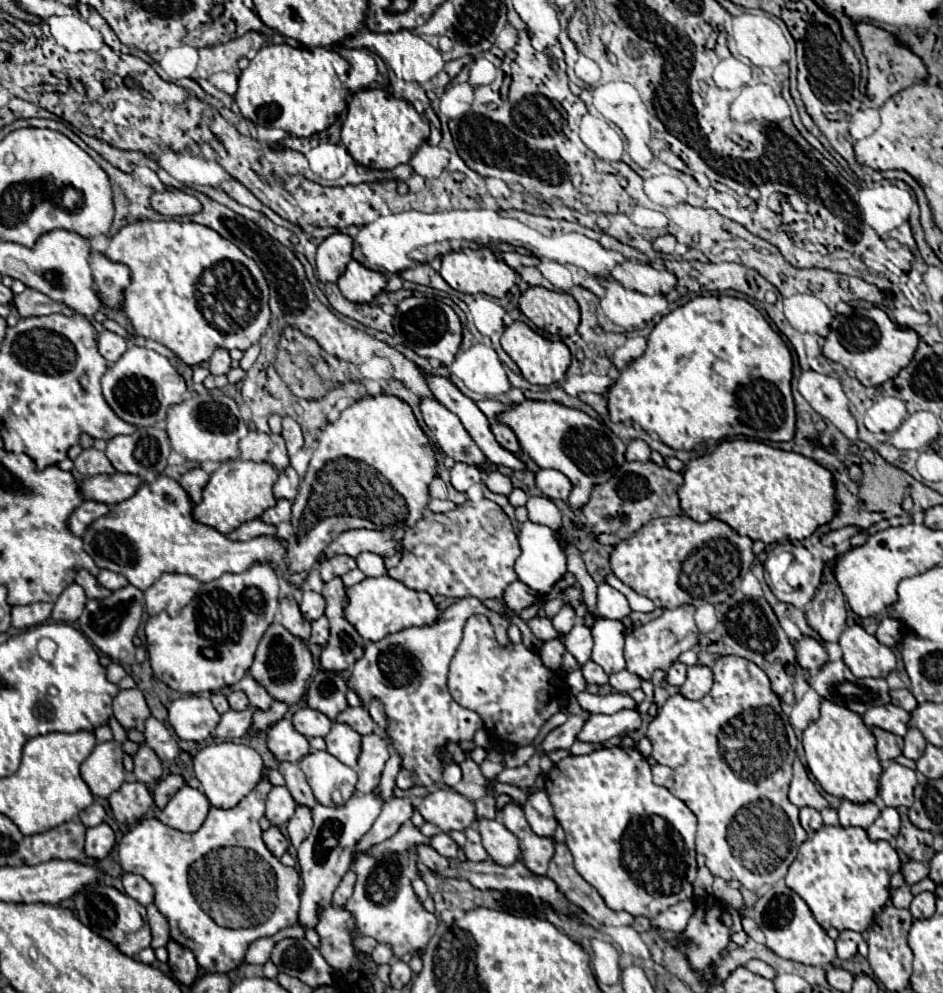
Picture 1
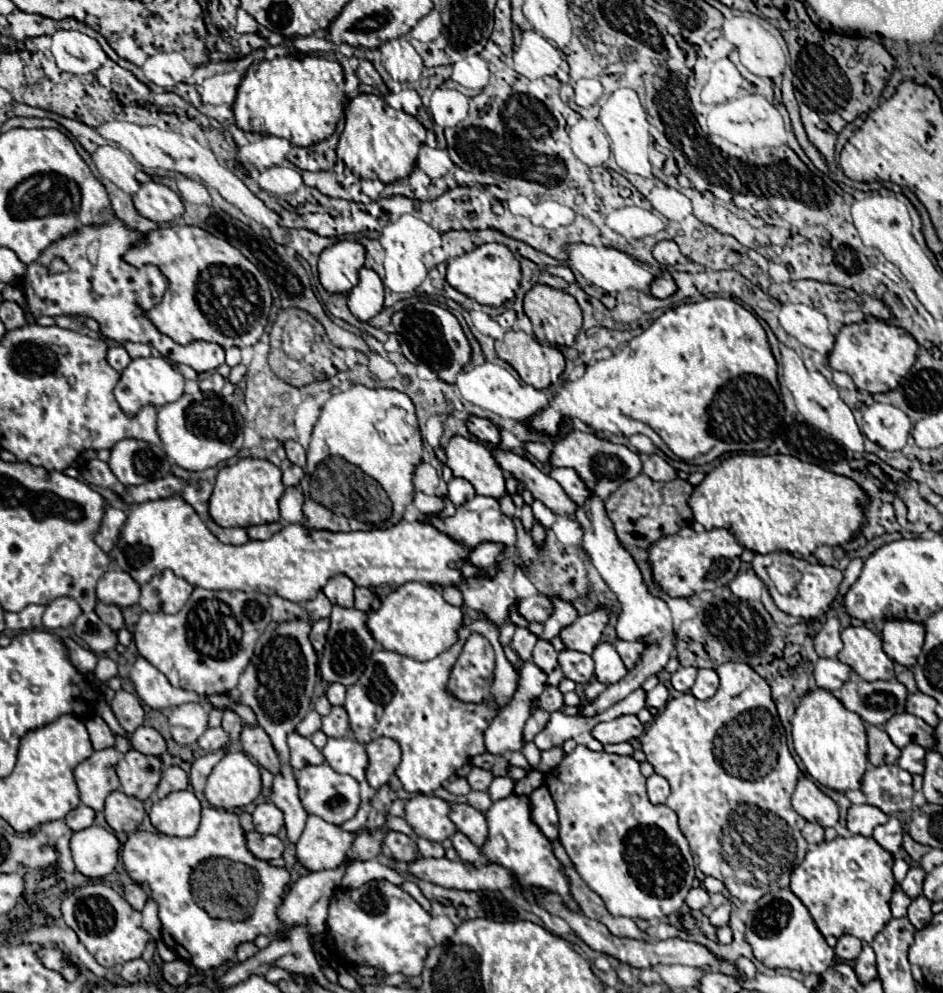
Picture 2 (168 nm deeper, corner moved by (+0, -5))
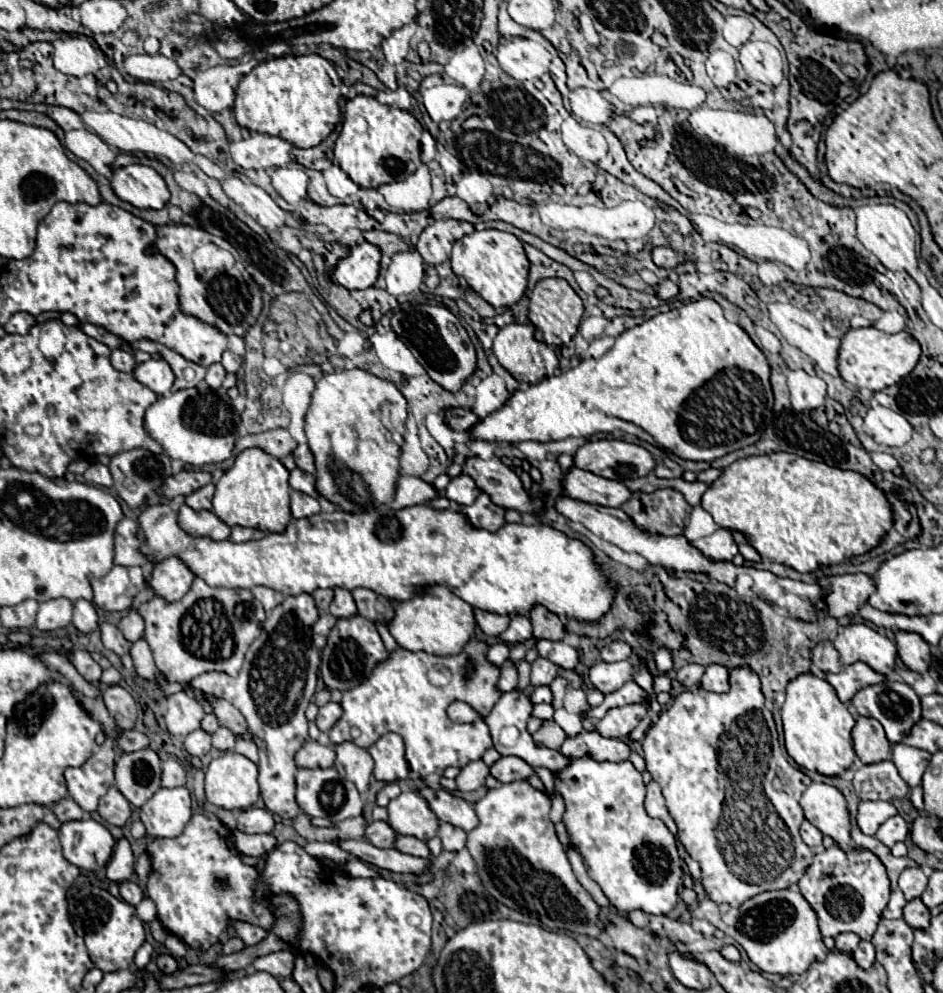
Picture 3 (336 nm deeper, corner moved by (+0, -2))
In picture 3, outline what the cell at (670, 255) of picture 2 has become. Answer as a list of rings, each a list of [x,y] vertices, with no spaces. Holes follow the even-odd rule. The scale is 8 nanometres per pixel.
[[[655,247],[653,249],[653,263],[657,267],[663,267],[663,269],[673,269],[677,267],[681,261],[679,261],[679,253],[675,253],[671,247]]]

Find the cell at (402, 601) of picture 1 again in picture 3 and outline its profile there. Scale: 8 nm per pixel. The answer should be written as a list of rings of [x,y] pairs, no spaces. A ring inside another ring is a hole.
[[[435,585],[425,589],[425,593],[419,597],[403,601],[395,607],[395,617],[389,623],[389,633],[407,651],[425,651],[431,655],[449,657],[463,651],[463,645],[475,633],[475,625],[473,607],[451,593],[445,585]]]

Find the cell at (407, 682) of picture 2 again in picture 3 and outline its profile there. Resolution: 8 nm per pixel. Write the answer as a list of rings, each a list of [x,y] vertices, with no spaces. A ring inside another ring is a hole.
[[[471,639],[465,649],[453,657],[437,657],[423,651],[413,653],[407,649],[393,651],[383,663],[375,667],[373,675],[367,681],[343,693],[343,715],[327,733],[329,743],[339,745],[343,741],[353,741],[357,747],[369,749],[385,733],[397,733],[405,741],[405,757],[411,765],[411,771],[423,777],[429,773],[443,775],[447,767],[463,767],[469,761],[481,759],[483,753],[493,747],[485,721],[453,723],[447,717],[445,709],[453,701],[471,705],[481,717],[485,717],[493,709],[493,705],[501,697],[501,693],[495,689],[499,669],[487,661],[487,649],[487,643]],[[469,659],[475,661],[471,675],[467,673]],[[435,665],[443,665],[451,673],[445,687],[437,687],[429,681],[429,667]]]

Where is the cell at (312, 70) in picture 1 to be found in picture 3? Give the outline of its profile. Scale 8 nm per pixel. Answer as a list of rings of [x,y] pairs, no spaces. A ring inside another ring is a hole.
[[[317,54],[301,55],[301,57],[295,57],[295,55],[273,57],[271,61],[263,61],[257,67],[253,67],[253,71],[239,81],[239,87],[235,91],[237,97],[235,97],[233,113],[237,123],[249,131],[281,137],[295,147],[309,149],[319,145],[341,119],[341,111],[337,105],[337,101],[341,98],[341,84],[342,80],[334,64]]]

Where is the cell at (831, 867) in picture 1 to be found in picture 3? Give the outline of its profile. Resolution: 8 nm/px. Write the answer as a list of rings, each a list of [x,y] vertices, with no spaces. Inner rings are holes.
[[[833,847],[815,855],[813,865],[799,881],[799,889],[819,917],[823,937],[837,937],[843,931],[853,931],[861,939],[871,939],[889,901],[889,879],[883,863],[863,849],[845,853]],[[829,867],[839,867],[839,871]]]

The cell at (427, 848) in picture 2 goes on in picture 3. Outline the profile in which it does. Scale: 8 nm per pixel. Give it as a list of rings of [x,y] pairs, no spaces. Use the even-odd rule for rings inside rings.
[[[397,835],[397,839],[395,839],[395,849],[401,851],[401,853],[407,853],[407,855],[413,855],[413,857],[423,857],[423,859],[429,857],[429,847],[427,847],[427,843],[419,841],[419,839],[415,839],[415,837]]]

